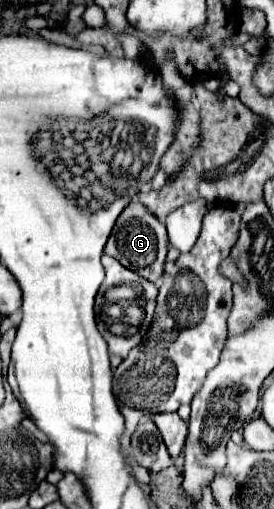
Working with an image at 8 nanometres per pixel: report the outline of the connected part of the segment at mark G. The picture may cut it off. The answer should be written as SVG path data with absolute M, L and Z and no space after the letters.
M132 200L124 208L124 212L118 216L116 226L114 226L114 230L106 242L104 252L108 256L116 258L126 268L138 272L142 278L156 282L164 274L164 260L166 260L166 252L168 252L166 228L150 210L144 208L144 204L140 204L138 200Z

